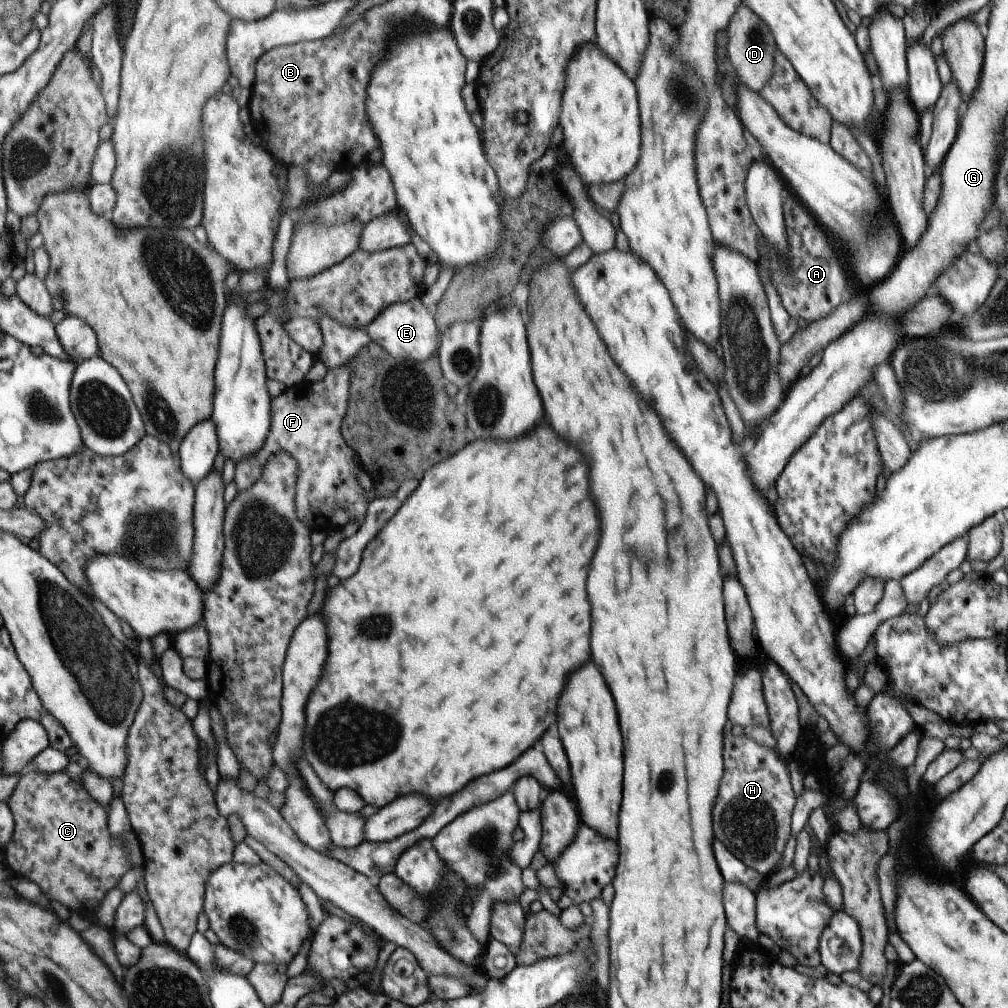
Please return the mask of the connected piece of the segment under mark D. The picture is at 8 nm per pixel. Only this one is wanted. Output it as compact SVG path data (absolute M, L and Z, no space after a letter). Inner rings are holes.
M742 4L733 14L728 26L728 58L730 58L734 72L740 83L753 91L761 91L772 78L775 67L775 52L777 42L773 38L770 27L756 16L746 5Z

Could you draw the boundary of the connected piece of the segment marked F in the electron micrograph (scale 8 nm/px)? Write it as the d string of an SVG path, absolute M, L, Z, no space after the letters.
M348 363L344 366L328 371L325 378L319 383L296 384L293 388L285 388L276 398L271 400L271 430L263 447L249 459L242 459L235 464L234 482L237 490L241 491L251 487L259 479L263 466L278 451L288 451L297 462L297 483L295 494L295 507L298 518L308 525L311 532L333 533L342 529L349 520L356 520L361 526L367 513L367 504L364 499L365 491L358 484L357 472L360 470L356 464L355 452L346 444L341 433L343 418L347 411L350 379Z

